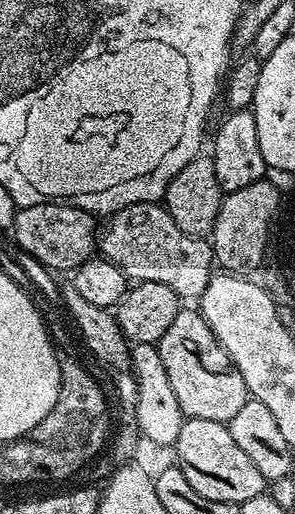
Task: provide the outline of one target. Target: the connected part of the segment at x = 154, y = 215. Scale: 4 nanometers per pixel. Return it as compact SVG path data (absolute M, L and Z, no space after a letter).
M135 202L115 211L111 218L112 223L105 230L103 227L98 238L98 250L103 257L137 283L156 281L158 284L168 285L181 299L199 299L208 279L214 274L213 249L204 238L195 238L193 234L182 232L182 228L174 224L168 209L155 202Z

